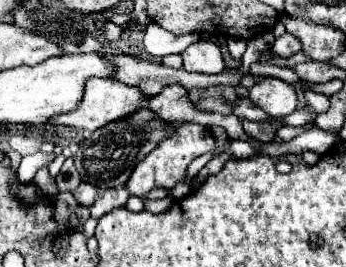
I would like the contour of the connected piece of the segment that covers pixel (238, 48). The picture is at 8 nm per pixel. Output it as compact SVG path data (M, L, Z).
M228 39L228 51L230 51L232 59L240 61L246 51L246 41L244 39Z

